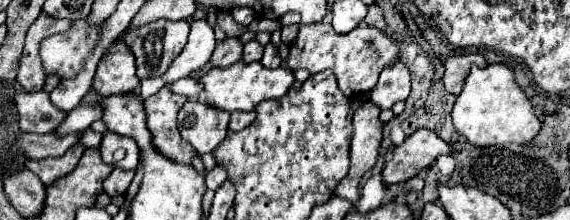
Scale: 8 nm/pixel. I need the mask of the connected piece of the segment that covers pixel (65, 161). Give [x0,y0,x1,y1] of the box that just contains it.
[25,143,85,185]

